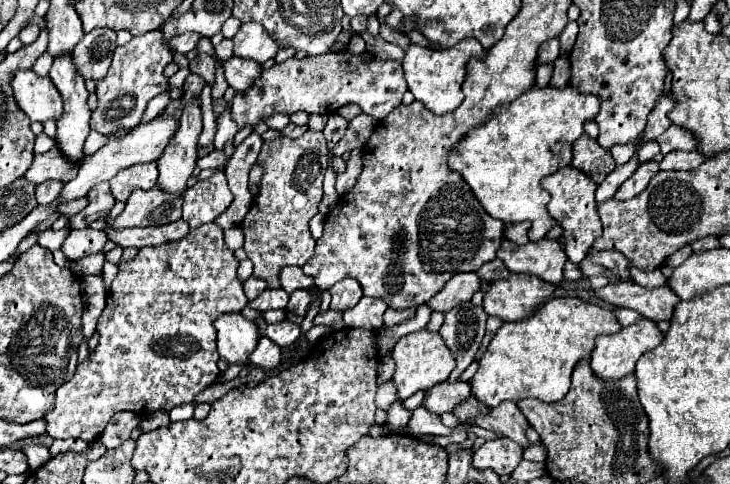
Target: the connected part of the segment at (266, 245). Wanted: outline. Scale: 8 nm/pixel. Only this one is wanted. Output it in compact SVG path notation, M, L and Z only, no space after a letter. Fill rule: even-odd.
M305 131L305 135L301 135L299 139L277 137L277 139L265 141L261 147L257 163L263 165L263 179L261 179L261 185L253 199L251 209L245 221L241 223L241 229L245 233L243 249L247 251L247 257L255 265L253 275L263 279L267 287L273 287L273 289L279 287L277 271L281 271L283 265L303 265L313 255L315 239L309 233L309 221L319 211L317 205L323 197L323 177L327 171L327 161L329 161L329 147L327 147L323 133L317 133L317 131Z

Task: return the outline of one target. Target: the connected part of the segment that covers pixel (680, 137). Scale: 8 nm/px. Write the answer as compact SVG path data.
M671 125L663 135L659 135L657 143L661 145L663 155L667 155L671 151L677 151L677 149L681 149L681 151L697 151L697 147L699 147L697 137L691 131L683 129L683 127L677 127L677 125Z

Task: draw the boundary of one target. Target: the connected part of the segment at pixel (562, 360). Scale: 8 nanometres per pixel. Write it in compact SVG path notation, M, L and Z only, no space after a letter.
M559 297L559 299L549 299L543 303L535 313L523 321L515 323L503 323L501 329L495 333L491 339L487 351L483 353L479 361L479 369L471 379L471 393L477 397L477 401L485 403L501 403L501 401L519 401L525 397L535 397L545 403L555 403L561 401L571 385L571 371L577 365L579 359L591 357L593 343L597 335L603 333L617 333L621 325L617 323L615 315L609 309L603 309L593 303L585 303L577 297Z

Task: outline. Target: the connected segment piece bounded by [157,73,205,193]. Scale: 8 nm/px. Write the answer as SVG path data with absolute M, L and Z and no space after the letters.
M189 73L189 77L185 79L185 85L183 85L183 115L179 121L179 131L169 141L169 145L165 147L163 155L157 161L157 167L159 167L157 185L161 185L161 189L165 189L169 193L183 193L187 189L187 179L191 177L195 163L197 163L197 139L201 135L201 105L195 99L201 95L203 87L205 87L203 77Z

